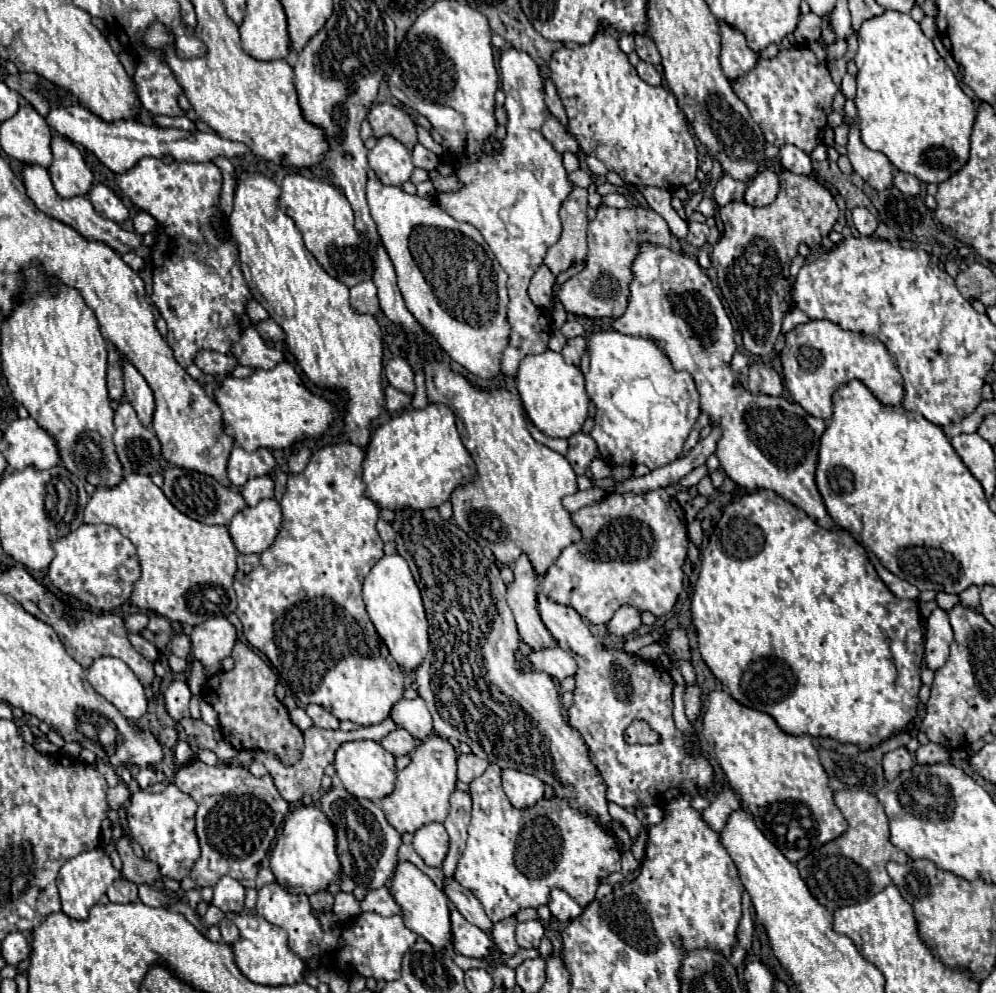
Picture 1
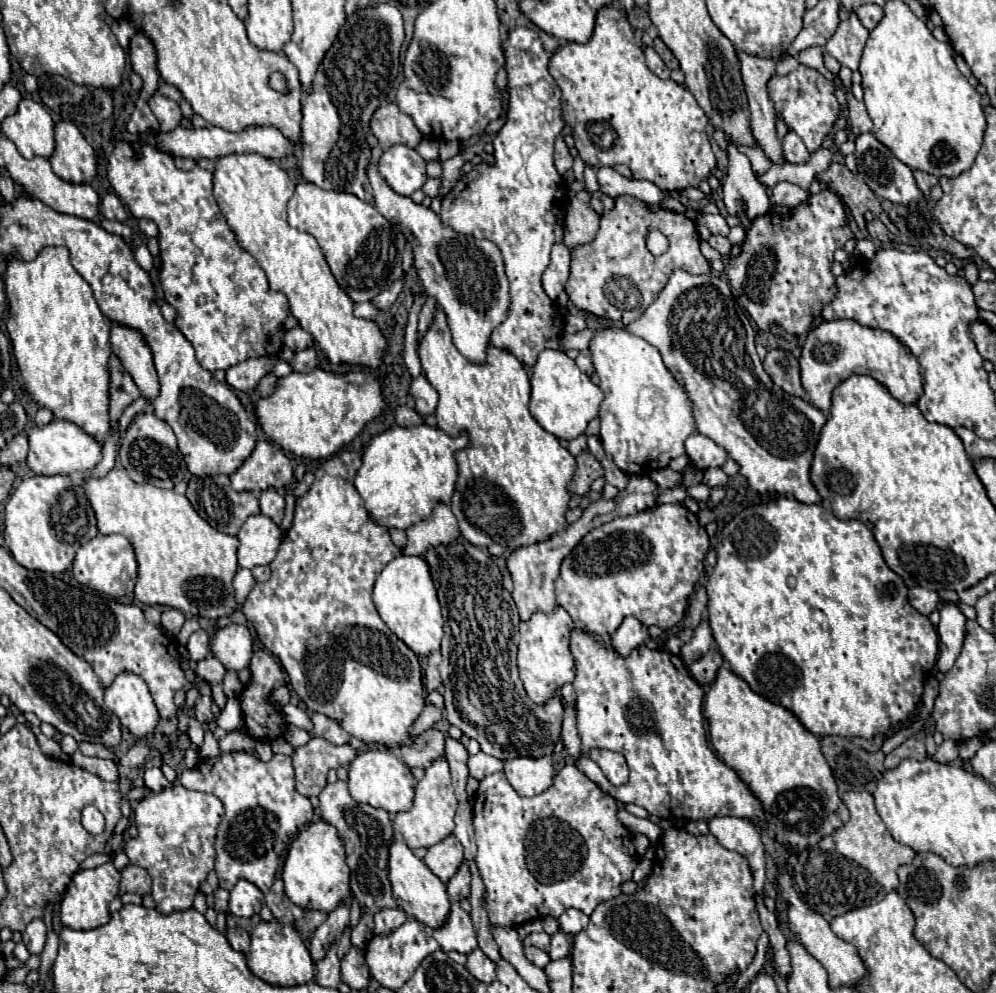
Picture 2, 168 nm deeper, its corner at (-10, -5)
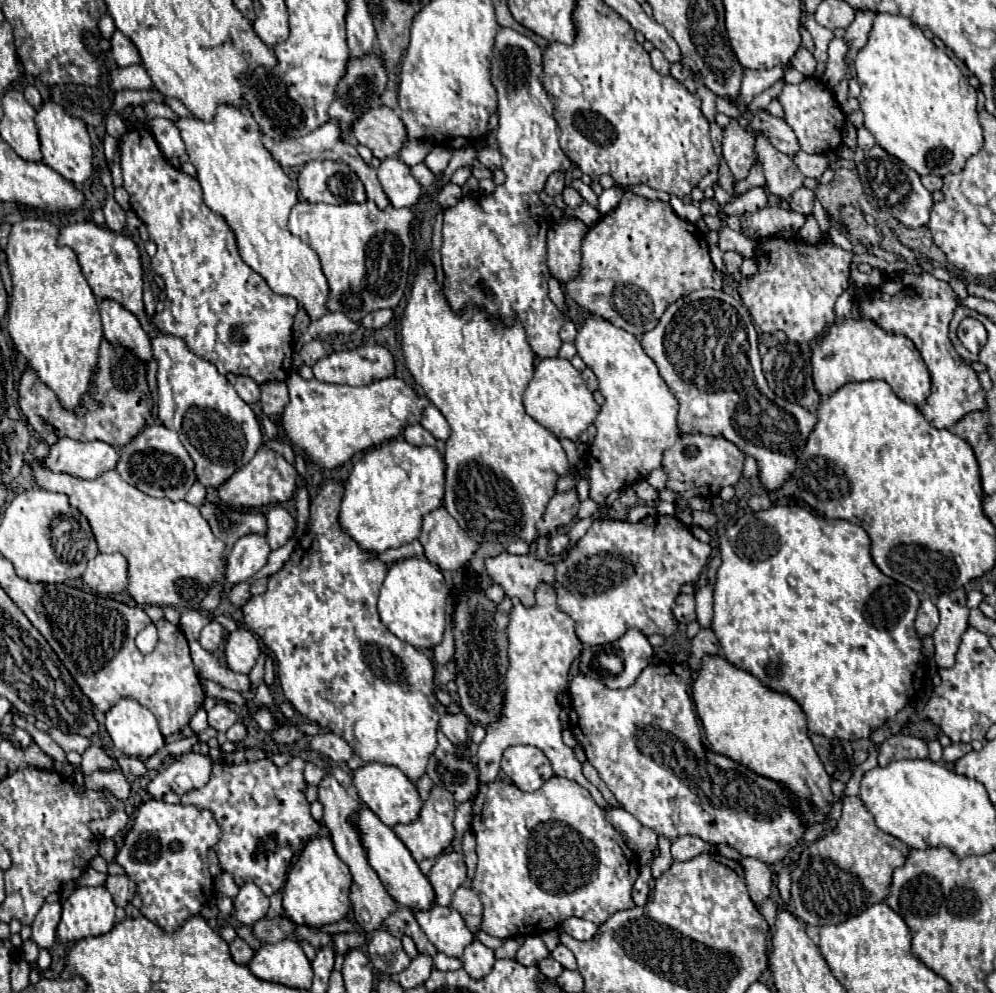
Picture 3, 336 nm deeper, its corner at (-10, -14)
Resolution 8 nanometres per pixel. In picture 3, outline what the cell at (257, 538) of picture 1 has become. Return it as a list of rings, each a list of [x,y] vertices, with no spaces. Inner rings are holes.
[[[248,534],[242,536],[230,556],[228,556],[228,566],[226,566],[226,580],[230,584],[244,582],[252,578],[266,562],[270,556],[270,546],[266,544],[266,538],[260,534]]]

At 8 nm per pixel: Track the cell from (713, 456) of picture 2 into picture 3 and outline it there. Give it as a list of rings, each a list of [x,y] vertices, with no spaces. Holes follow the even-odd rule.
[[[682,434],[678,442],[664,452],[664,472],[668,474],[668,488],[680,494],[680,504],[684,506],[684,514],[678,518],[684,524],[692,524],[690,508],[686,500],[690,496],[704,496],[712,498],[720,492],[722,486],[734,486],[740,478],[742,466],[744,466],[744,454],[728,440],[724,438],[712,438],[712,436],[700,436],[700,434]]]

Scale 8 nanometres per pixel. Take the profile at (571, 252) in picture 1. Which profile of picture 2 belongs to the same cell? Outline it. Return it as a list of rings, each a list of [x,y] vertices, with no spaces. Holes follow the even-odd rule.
[[[580,191],[568,201],[568,213],[564,221],[564,243],[570,249],[588,243],[596,235],[596,231],[590,229],[598,229],[600,217],[590,209],[588,201],[590,201],[588,191]]]

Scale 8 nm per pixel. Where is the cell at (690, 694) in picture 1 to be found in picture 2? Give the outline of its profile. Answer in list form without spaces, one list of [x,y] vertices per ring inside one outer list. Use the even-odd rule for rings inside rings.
[[[710,649],[710,651],[706,651],[700,659],[692,661],[692,663],[688,665],[688,669],[690,669],[692,677],[694,677],[700,685],[706,687],[706,685],[710,685],[710,683],[714,681],[716,671],[718,671],[720,665],[722,665],[722,655],[720,655],[716,649]]]

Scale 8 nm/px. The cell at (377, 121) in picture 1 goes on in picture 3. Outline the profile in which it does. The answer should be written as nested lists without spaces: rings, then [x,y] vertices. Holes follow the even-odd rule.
[[[380,106],[370,108],[354,126],[352,134],[364,146],[368,146],[378,160],[396,156],[406,144],[408,134],[402,120],[394,114],[392,108]]]

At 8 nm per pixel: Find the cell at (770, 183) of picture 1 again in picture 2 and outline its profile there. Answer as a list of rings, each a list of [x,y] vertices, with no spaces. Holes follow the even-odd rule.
[[[778,183],[774,189],[772,189],[772,203],[776,205],[786,205],[786,207],[796,207],[800,203],[806,201],[806,191],[800,189],[798,185],[792,185],[792,183]]]

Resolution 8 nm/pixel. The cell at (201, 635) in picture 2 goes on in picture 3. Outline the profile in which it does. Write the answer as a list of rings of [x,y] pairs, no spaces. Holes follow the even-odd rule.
[[[212,620],[210,624],[206,624],[206,626],[202,628],[198,642],[200,642],[200,646],[202,646],[204,650],[216,652],[216,648],[218,648],[220,642],[222,642],[222,634],[224,634],[222,624],[218,624],[216,620]]]

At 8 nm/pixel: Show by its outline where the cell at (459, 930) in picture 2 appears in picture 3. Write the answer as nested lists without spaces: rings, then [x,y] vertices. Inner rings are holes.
[[[434,906],[428,912],[414,912],[414,916],[426,938],[446,956],[462,958],[466,944],[474,940],[474,934],[462,916],[450,906]]]

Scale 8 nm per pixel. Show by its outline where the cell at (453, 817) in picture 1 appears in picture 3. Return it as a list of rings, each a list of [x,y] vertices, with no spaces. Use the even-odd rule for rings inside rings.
[[[468,884],[460,886],[454,892],[454,898],[452,898],[450,906],[462,914],[462,918],[466,920],[466,924],[468,924],[468,928],[472,932],[478,930],[480,920],[482,920],[482,902],[480,902],[480,898],[474,894],[474,890]]]

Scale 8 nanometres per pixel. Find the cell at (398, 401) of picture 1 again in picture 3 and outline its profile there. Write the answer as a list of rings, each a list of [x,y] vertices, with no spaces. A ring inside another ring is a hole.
[[[410,424],[410,426],[406,426],[402,436],[404,436],[406,442],[410,442],[410,444],[414,444],[414,446],[434,446],[434,444],[436,444],[434,436],[432,436],[428,430],[424,430],[420,424]]]

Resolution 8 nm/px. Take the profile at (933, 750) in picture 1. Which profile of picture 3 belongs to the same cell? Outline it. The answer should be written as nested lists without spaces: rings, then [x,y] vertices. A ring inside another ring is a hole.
[[[960,742],[960,744],[950,744],[950,746],[944,748],[942,760],[948,762],[948,764],[954,764],[954,762],[958,762],[962,756],[966,756],[970,750],[972,750],[970,744],[962,744],[962,742]]]

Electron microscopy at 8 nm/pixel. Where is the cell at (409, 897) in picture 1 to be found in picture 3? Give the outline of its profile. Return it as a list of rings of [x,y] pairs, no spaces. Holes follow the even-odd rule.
[[[362,806],[362,810],[354,816],[354,824],[362,834],[362,844],[368,852],[368,862],[378,872],[378,876],[380,876],[386,892],[390,892],[392,900],[410,908],[412,912],[426,912],[426,908],[432,908],[434,906],[434,888],[432,888],[430,880],[426,878],[426,874],[420,872],[410,850],[392,832],[392,828],[382,824],[382,820],[366,806]]]

